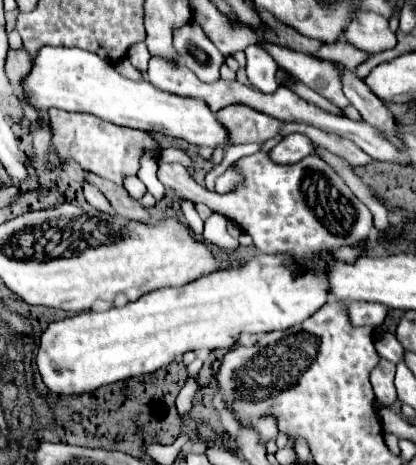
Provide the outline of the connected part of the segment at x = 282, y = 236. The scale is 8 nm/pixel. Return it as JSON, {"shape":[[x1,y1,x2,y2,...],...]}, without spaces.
{"shape":[[256,152,252,156,240,158,238,162,234,162,234,166,236,170,240,166,238,172,242,174,242,180,228,194,206,194,206,190,190,178,182,164,160,164,158,178,166,188,176,190,180,196,190,198,192,202,202,202,210,206,214,212,220,212,222,216,238,224,242,232,252,236,252,244,260,254,290,254,298,258,316,258,320,254,330,254,342,246,360,248,374,228,370,210,350,192,350,188,334,172,334,168,316,154,310,154,296,164,284,166,268,160,266,152]]}

